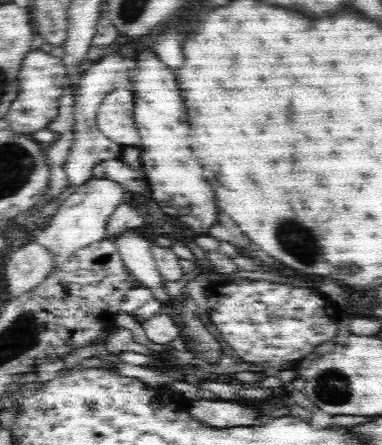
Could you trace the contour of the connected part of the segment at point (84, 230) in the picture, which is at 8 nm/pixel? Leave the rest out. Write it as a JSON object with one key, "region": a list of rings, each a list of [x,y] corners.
{"region":[[[105,177],[87,179],[81,186],[75,187],[73,193],[64,200],[52,221],[45,228],[32,232],[32,238],[56,256],[54,269],[57,265],[65,263],[79,247],[85,247],[87,243],[97,242],[97,239],[103,238],[106,235],[109,217],[117,206],[128,198],[126,189],[115,181]]]}

